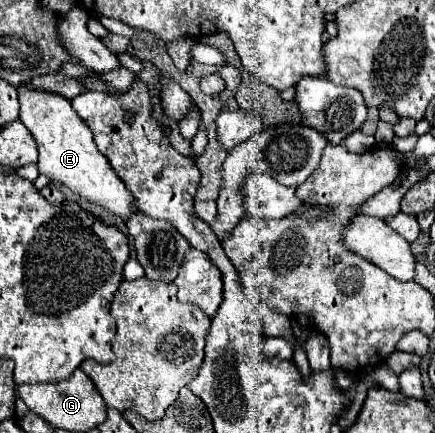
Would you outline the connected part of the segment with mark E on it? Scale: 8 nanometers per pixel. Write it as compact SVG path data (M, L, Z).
M27 84L17 86L17 92L21 104L19 120L29 128L37 142L39 174L49 176L53 182L71 188L81 198L101 204L103 208L109 208L113 214L123 216L127 220L135 212L133 196L129 194L129 190L125 190L121 178L111 170L109 162L97 150L91 130L81 122L81 118L77 118L77 112L71 108L71 102L67 98L61 98L59 94L41 92Z

